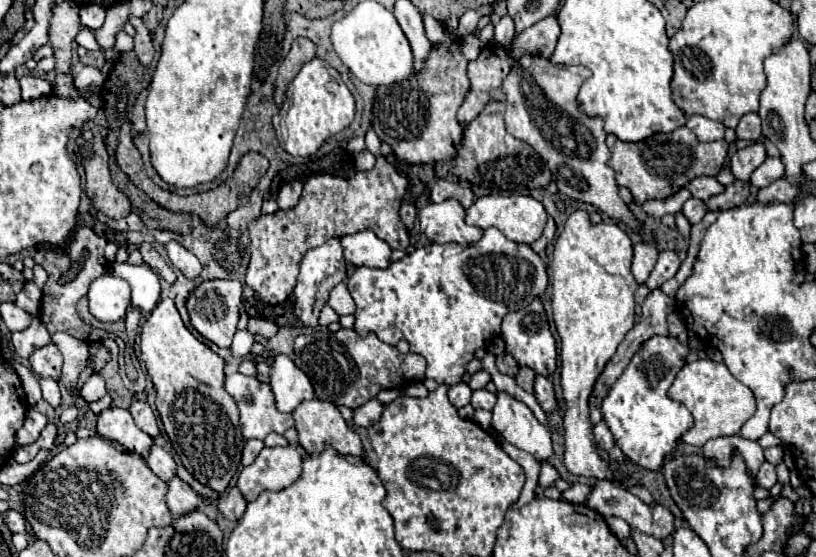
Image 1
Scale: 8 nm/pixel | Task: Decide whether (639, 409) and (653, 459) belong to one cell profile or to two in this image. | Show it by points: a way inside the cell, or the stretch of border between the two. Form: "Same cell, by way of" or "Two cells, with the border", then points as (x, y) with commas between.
Same cell, by way of (655, 444), (657, 452)

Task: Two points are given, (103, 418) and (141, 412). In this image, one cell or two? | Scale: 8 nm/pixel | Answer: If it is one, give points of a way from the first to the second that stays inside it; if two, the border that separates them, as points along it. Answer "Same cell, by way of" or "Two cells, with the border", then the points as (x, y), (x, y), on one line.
Two cells, with the border (129, 410), (136, 425), (153, 438)

